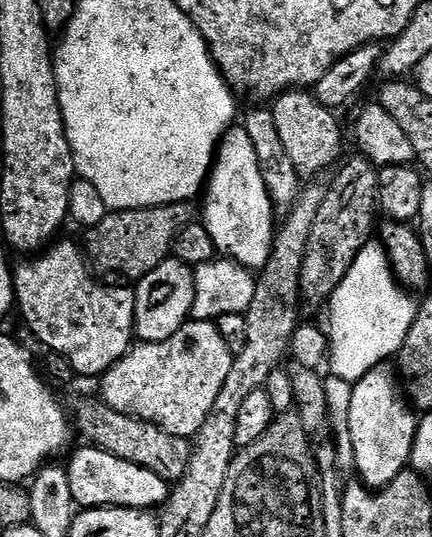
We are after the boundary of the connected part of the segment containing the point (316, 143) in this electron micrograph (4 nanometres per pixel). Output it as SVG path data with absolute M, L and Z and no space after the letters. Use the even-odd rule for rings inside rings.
M311 91L281 92L271 101L270 107L274 114L274 122L278 125L278 135L282 138L282 147L290 157L290 162L294 162L294 170L298 170L300 177L319 177L316 176L319 172L326 171L328 167L331 169L341 159L340 124L336 121L337 113L319 104Z

